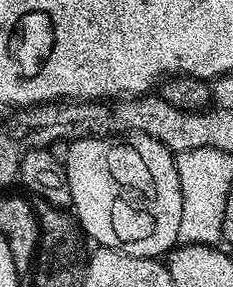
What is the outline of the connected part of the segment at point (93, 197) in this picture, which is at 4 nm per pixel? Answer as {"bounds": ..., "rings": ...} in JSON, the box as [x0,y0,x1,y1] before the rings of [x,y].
{"bounds":[63,133,182,258],"rings":[[[141,133],[131,138],[132,145],[120,141],[123,140],[84,137],[71,142],[63,163],[70,183],[71,208],[81,229],[97,241],[97,246],[159,258],[177,244],[178,223],[182,219],[182,187],[178,187],[176,158],[158,139]]]}

